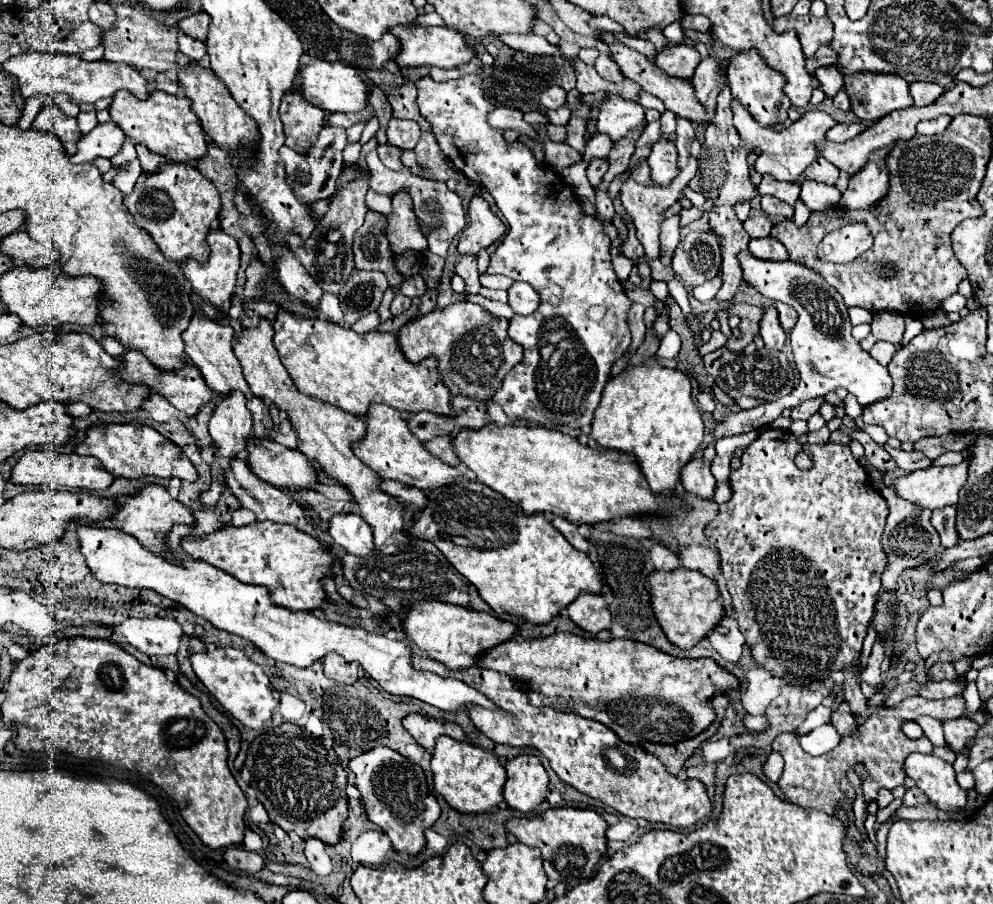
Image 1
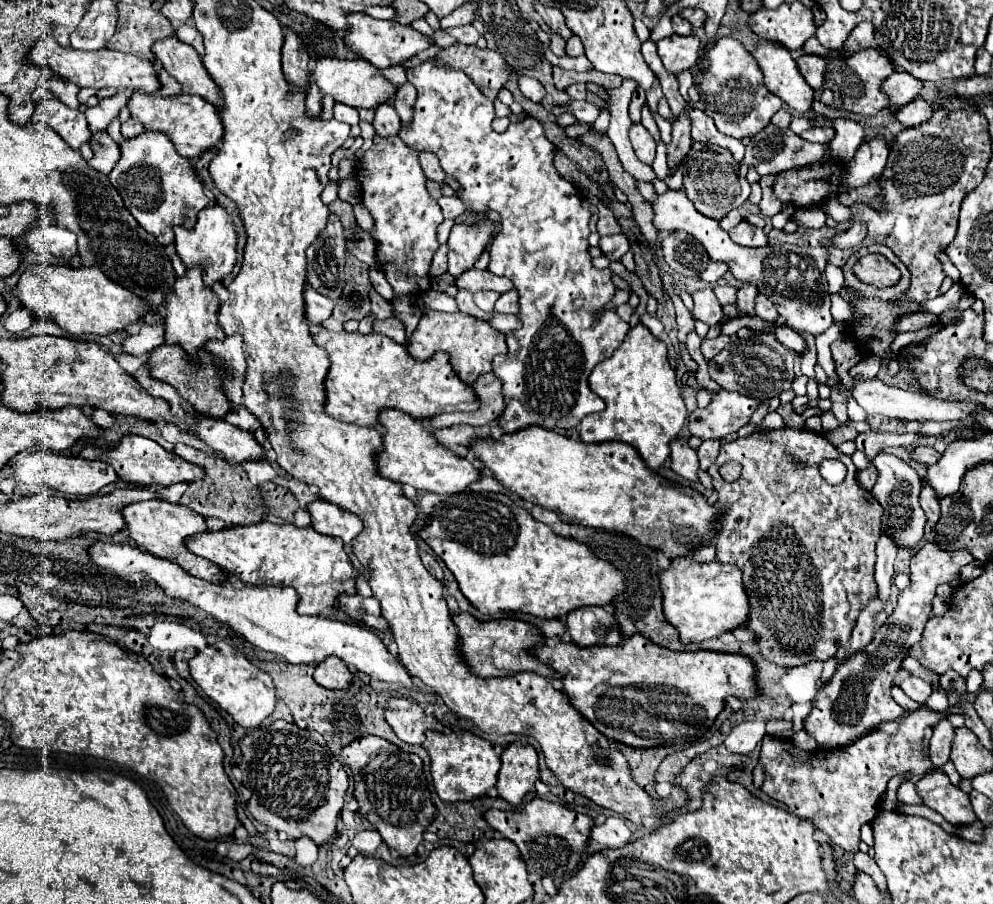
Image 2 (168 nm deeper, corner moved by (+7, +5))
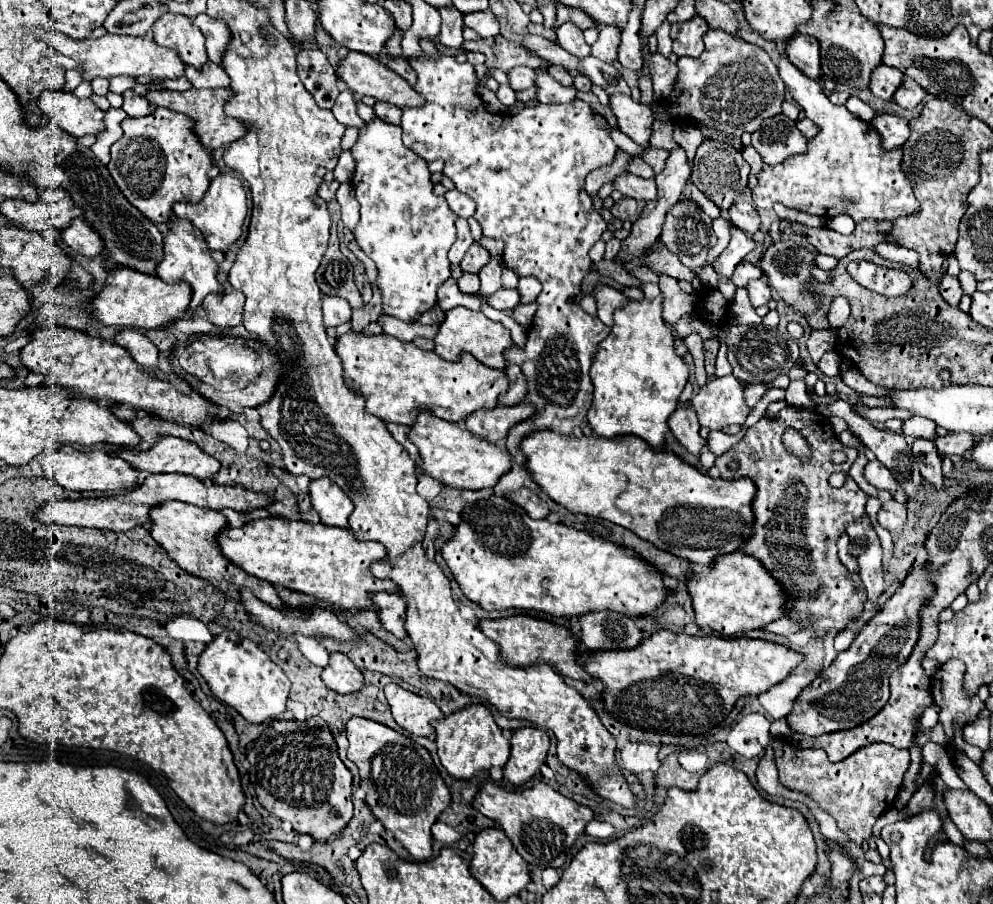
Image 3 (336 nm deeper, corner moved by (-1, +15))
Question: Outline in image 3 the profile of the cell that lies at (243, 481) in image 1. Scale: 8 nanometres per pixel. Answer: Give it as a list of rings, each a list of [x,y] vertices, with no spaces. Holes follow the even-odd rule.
[[[125,328],[121,332],[115,334],[113,338],[119,346],[123,346],[137,364],[145,366],[145,368],[157,368],[157,354],[159,350],[155,348],[153,342],[149,342],[147,336],[139,334],[139,330],[131,330]]]

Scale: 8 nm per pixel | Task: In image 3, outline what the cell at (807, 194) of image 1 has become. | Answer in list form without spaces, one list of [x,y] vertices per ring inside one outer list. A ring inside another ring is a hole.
[[[845,214],[836,217],[827,217],[826,226],[843,235],[849,235],[855,229],[854,220]]]

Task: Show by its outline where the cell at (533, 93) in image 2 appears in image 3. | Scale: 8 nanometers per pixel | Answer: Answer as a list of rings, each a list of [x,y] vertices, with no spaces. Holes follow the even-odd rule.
[[[517,66],[517,68],[513,68],[513,70],[507,72],[507,78],[509,78],[509,86],[513,90],[525,90],[525,88],[533,86],[535,70],[525,68],[525,66]]]

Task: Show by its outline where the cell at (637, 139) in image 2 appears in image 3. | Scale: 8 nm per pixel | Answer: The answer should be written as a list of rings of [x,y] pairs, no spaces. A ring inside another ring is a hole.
[[[627,94],[609,96],[609,106],[617,118],[619,130],[625,132],[635,144],[649,146],[653,110],[649,106],[633,102],[633,98]]]

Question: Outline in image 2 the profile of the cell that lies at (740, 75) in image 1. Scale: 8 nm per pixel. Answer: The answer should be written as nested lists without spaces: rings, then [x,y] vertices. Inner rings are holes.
[[[719,38],[713,48],[707,50],[703,58],[703,66],[709,68],[705,74],[695,74],[697,64],[691,68],[695,84],[701,88],[701,96],[705,98],[705,112],[715,120],[715,126],[733,138],[745,138],[757,134],[765,128],[771,116],[783,106],[781,98],[773,96],[765,84],[763,74],[755,58],[743,48],[741,42],[733,38]]]

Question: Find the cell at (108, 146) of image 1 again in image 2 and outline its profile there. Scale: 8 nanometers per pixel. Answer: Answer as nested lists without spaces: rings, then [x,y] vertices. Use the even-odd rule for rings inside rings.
[[[125,90],[125,92],[119,92],[111,98],[105,98],[101,100],[95,108],[87,108],[85,116],[87,116],[87,124],[89,124],[89,130],[91,134],[97,134],[97,132],[105,132],[107,126],[119,118],[119,110],[125,106],[129,94],[133,90]]]

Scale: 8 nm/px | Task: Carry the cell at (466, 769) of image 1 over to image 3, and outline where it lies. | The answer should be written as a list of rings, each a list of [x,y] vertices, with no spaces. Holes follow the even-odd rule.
[[[471,704],[463,710],[457,710],[443,720],[435,722],[437,732],[437,754],[441,758],[441,764],[447,768],[447,772],[453,778],[467,780],[477,772],[489,770],[493,766],[505,766],[509,758],[509,740],[503,736],[499,726],[493,720],[493,714],[485,704]]]

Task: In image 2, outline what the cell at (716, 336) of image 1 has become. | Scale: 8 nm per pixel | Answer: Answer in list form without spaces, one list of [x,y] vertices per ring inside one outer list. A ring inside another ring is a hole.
[[[737,318],[737,320],[721,320],[719,322],[721,326],[721,334],[727,334],[727,336],[733,336],[739,328],[743,326],[749,326],[751,328],[751,318]]]

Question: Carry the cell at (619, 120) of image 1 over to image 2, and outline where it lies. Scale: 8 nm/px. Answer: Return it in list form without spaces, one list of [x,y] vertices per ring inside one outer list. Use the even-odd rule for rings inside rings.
[[[571,100],[567,106],[557,106],[557,108],[553,108],[553,114],[555,114],[555,116],[559,116],[559,114],[563,114],[563,112],[573,112],[573,114],[577,116],[577,120],[587,122],[587,124],[589,124],[589,122],[593,124],[593,122],[597,120],[601,108],[595,106],[595,104],[591,104],[591,102]]]

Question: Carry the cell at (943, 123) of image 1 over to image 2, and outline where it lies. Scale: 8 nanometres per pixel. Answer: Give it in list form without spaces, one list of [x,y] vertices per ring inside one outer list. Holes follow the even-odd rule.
[[[917,96],[913,102],[903,106],[895,116],[903,126],[919,126],[933,116],[933,108],[921,96]]]

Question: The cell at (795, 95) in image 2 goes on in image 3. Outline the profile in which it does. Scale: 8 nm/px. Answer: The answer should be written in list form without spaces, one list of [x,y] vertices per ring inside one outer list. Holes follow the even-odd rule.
[[[783,56],[779,62],[779,76],[789,88],[793,100],[805,110],[805,116],[819,126],[819,134],[807,140],[807,150],[801,156],[791,156],[789,160],[783,160],[777,166],[763,164],[763,170],[757,174],[757,186],[751,190],[755,206],[759,210],[771,210],[775,202],[781,202],[787,208],[795,208],[815,216],[831,218],[831,216],[847,214],[855,220],[855,224],[859,224],[861,220],[885,220],[885,218],[895,220],[899,216],[911,216],[919,212],[919,204],[917,198],[913,196],[909,178],[901,170],[901,158],[903,158],[901,148],[885,150],[881,146],[879,132],[869,122],[863,122],[861,118],[853,116],[845,106],[831,104],[823,92],[823,86],[817,80],[805,76],[801,70],[797,70],[787,60],[787,56]]]

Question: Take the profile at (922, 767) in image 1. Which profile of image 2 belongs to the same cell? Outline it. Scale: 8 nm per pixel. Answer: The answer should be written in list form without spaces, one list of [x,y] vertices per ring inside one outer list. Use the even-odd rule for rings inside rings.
[[[929,768],[915,782],[915,790],[925,806],[937,810],[951,824],[971,824],[977,820],[969,796],[949,782],[943,768]]]

